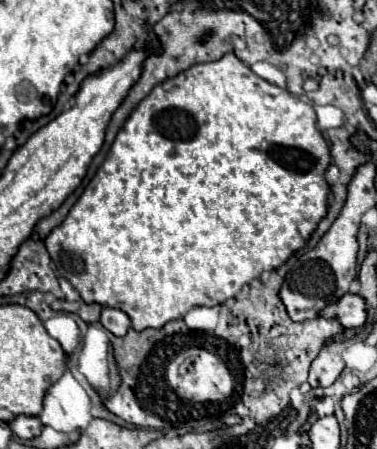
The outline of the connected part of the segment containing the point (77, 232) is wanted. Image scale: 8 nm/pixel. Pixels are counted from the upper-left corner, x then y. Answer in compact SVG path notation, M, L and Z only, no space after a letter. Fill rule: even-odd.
M232 52L224 54L220 60L204 62L168 78L154 86L154 90L136 106L128 116L104 164L98 168L96 176L88 182L78 202L68 212L66 220L56 226L46 238L46 250L52 258L52 268L66 278L82 296L84 302L102 304L126 312L132 320L134 330L162 328L170 320L184 318L194 306L216 306L228 298L234 298L244 284L258 278L262 270L274 270L284 264L290 254L306 244L316 224L326 216L328 206L328 182L324 178L332 156L328 142L316 128L316 112L308 102L302 102L286 88L278 88L260 76L256 76L244 62L240 62Z

